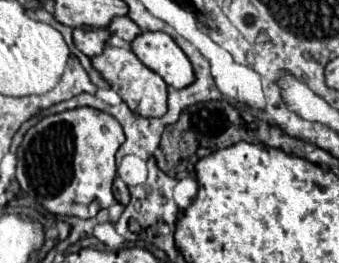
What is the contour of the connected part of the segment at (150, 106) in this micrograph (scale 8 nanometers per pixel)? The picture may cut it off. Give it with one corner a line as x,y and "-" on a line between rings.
106,45
100,55
92,57
92,67
108,81
108,85
122,97
122,101
140,117
162,117
168,109
168,91
160,75
150,71
130,49
118,49

